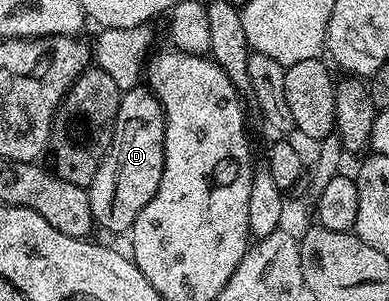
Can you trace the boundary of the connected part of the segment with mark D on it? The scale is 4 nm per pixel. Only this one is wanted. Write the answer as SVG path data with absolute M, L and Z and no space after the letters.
M140 84L131 90L122 91L117 108L115 135L111 149L99 166L97 176L91 181L91 217L107 230L119 234L130 231L141 208L153 200L161 184L161 172L165 164L165 128L163 109L155 95L146 85Z

